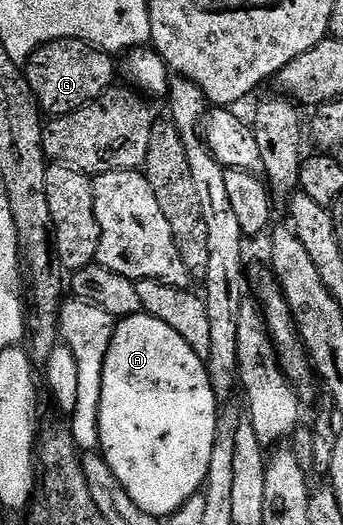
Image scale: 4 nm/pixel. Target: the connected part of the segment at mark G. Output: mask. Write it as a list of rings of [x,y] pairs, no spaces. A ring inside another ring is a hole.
[[[53,40],[41,44],[24,65],[26,81],[36,94],[38,106],[51,117],[67,116],[91,104],[112,87],[116,80],[116,60],[86,40]]]

